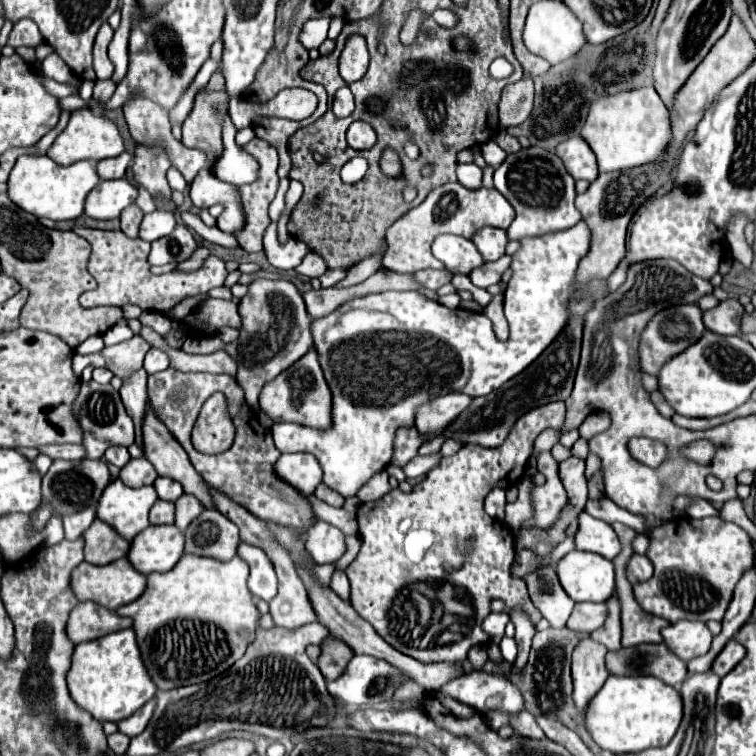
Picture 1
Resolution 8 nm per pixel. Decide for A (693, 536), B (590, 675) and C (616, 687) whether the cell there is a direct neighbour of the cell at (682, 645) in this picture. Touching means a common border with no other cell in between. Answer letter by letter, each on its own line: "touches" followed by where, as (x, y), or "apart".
A: touches (688, 618)
B: apart
C: apart

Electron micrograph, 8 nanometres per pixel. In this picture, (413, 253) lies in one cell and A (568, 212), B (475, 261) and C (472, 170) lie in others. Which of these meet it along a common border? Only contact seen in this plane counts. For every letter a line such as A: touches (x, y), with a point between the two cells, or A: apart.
A: touches (509, 204)
B: touches (440, 234)
C: touches (466, 186)

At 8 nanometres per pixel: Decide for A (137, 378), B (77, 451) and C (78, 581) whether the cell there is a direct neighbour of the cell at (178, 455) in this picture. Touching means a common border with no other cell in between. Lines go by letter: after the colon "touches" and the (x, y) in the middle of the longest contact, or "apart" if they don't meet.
A: touches (141, 423)
B: apart
C: apart

